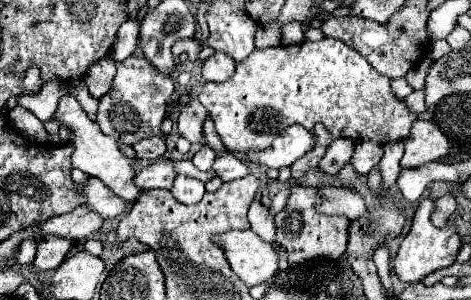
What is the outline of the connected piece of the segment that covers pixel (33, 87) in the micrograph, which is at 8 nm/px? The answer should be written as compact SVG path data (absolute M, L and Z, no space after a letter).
M28 68L28 72L24 74L24 86L26 86L26 94L38 94L40 92L40 76L38 76L38 68Z

